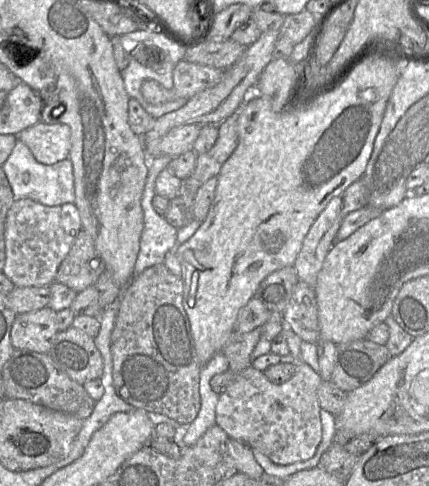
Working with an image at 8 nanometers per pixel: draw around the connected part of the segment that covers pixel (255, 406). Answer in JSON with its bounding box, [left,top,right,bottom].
[216,361,322,465]

